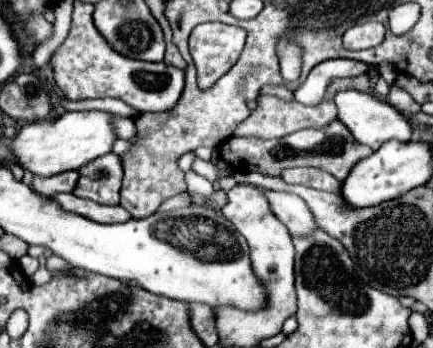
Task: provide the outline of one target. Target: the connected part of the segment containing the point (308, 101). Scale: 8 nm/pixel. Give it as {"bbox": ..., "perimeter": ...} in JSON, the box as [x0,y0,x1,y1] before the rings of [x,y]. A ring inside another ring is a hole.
{"bbox":[295,59,367,105],"perimeter":[[[329,59],[315,65],[305,83],[295,91],[295,99],[303,105],[319,105],[329,83],[337,77],[357,77],[367,73],[367,63],[355,59]]]}

